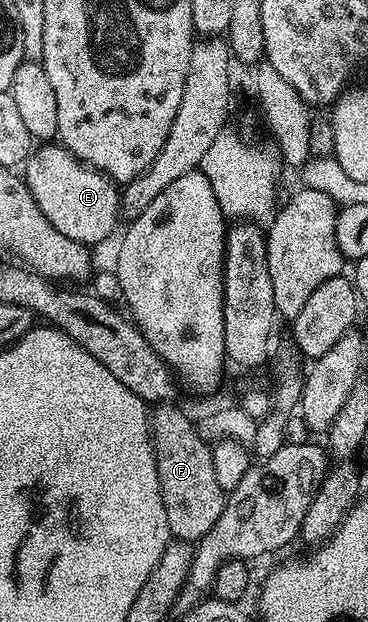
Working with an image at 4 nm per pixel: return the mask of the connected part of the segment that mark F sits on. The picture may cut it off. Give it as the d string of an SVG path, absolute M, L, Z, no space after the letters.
M161 403L154 409L157 410L151 413L151 440L169 532L176 540L196 543L215 527L219 515L223 515L227 493L219 487L219 479L215 479L215 463L211 463L213 450L202 430L193 426L192 419L177 403Z

